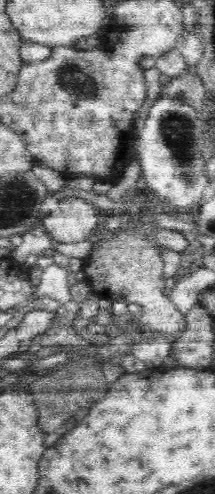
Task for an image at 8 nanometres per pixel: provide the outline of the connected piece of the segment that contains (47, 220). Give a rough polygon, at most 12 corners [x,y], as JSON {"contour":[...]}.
{"contour":[[80,197],[40,223],[54,242],[93,239],[101,212]]}

